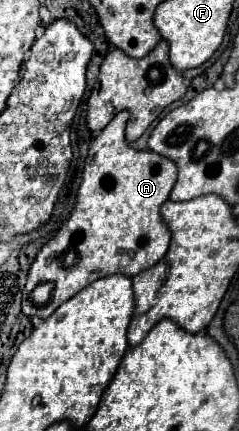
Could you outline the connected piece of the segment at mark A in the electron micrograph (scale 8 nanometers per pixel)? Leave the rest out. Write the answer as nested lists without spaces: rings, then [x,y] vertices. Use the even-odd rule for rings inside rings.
[[[127,111],[117,113],[93,139],[77,191],[77,203],[55,237],[37,251],[27,273],[21,301],[23,315],[47,319],[61,303],[89,283],[115,273],[135,277],[167,253],[171,235],[159,215],[159,207],[169,199],[177,181],[177,167],[157,153],[129,147],[125,141],[127,119]],[[41,283],[51,283],[53,289],[45,303],[35,303],[33,289]]]

